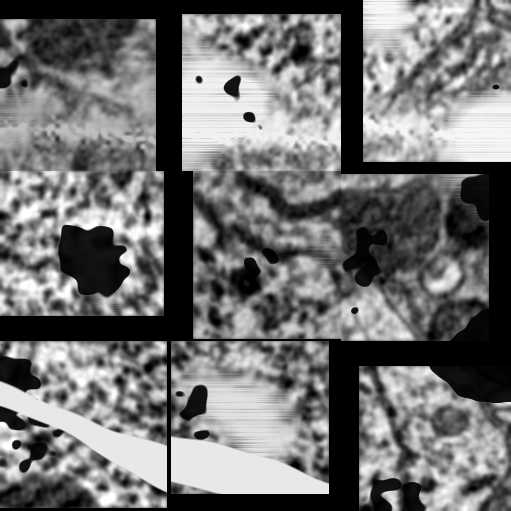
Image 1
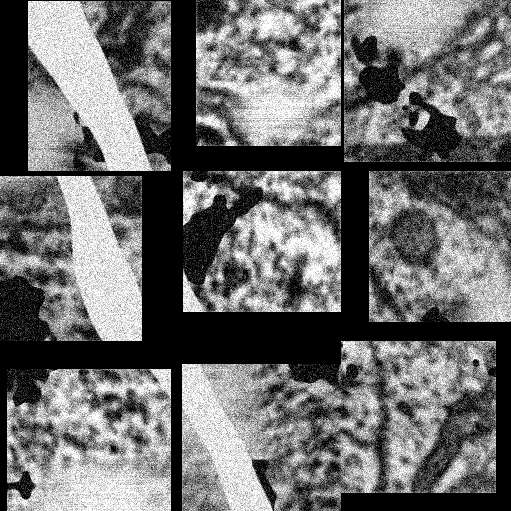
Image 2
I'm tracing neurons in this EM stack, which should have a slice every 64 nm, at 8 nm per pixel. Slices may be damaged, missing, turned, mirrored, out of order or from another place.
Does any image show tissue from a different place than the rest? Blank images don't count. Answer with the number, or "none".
none

